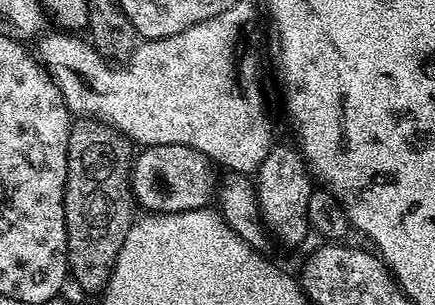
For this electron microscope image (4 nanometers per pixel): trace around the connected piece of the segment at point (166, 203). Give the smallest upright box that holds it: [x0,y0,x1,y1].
[130,145,217,213]

